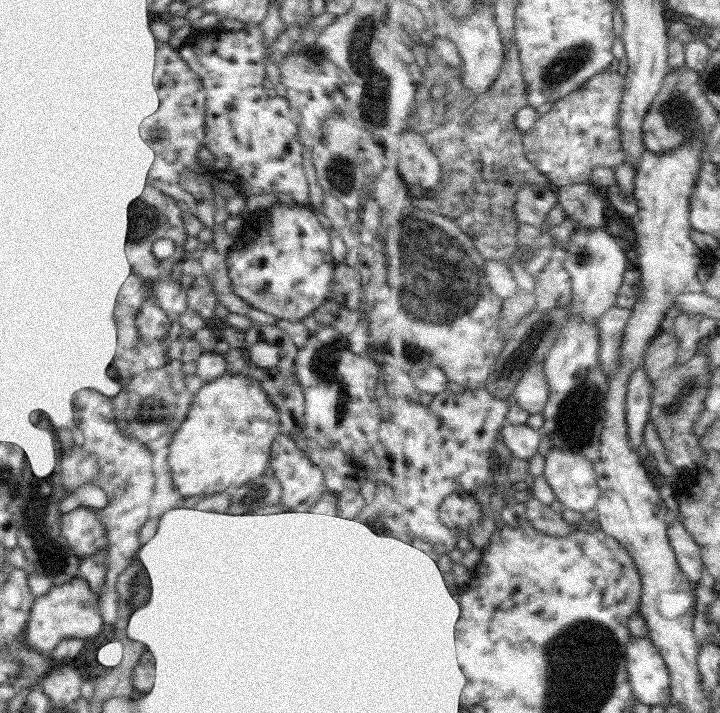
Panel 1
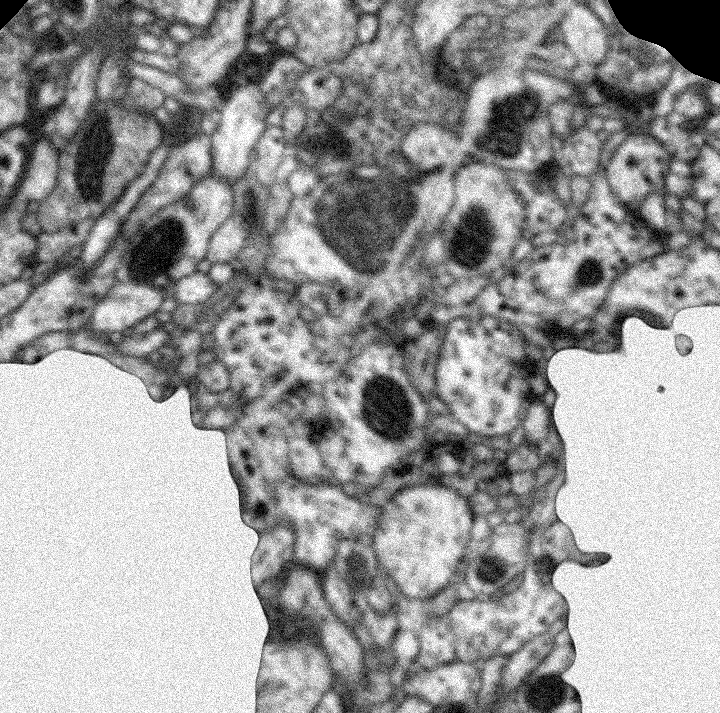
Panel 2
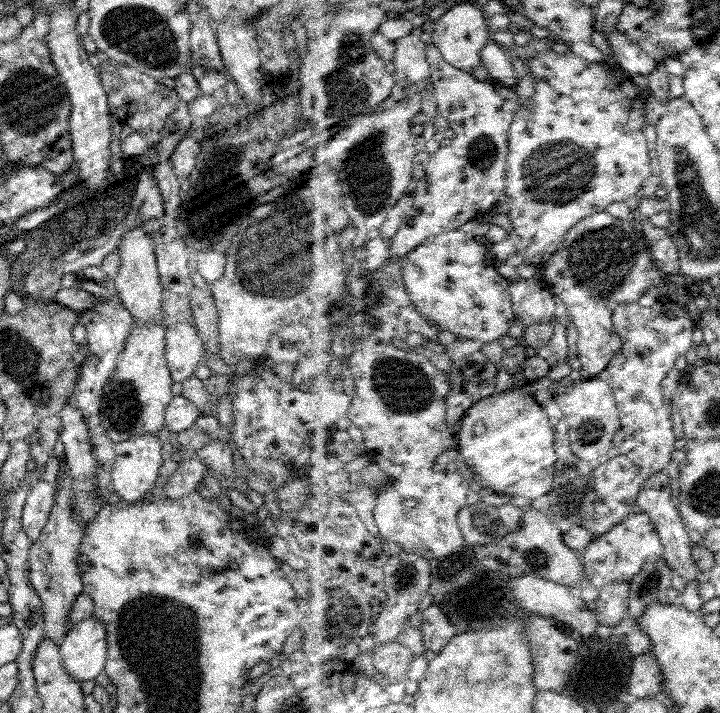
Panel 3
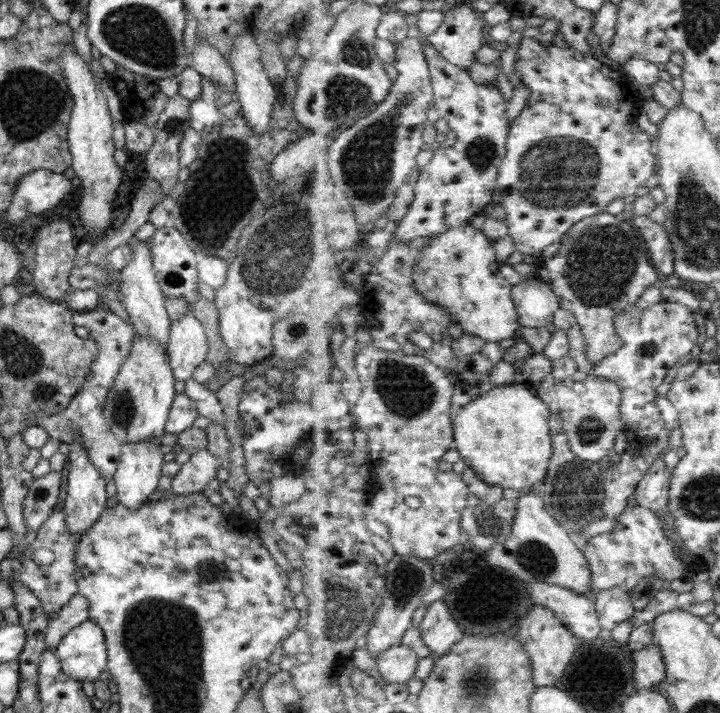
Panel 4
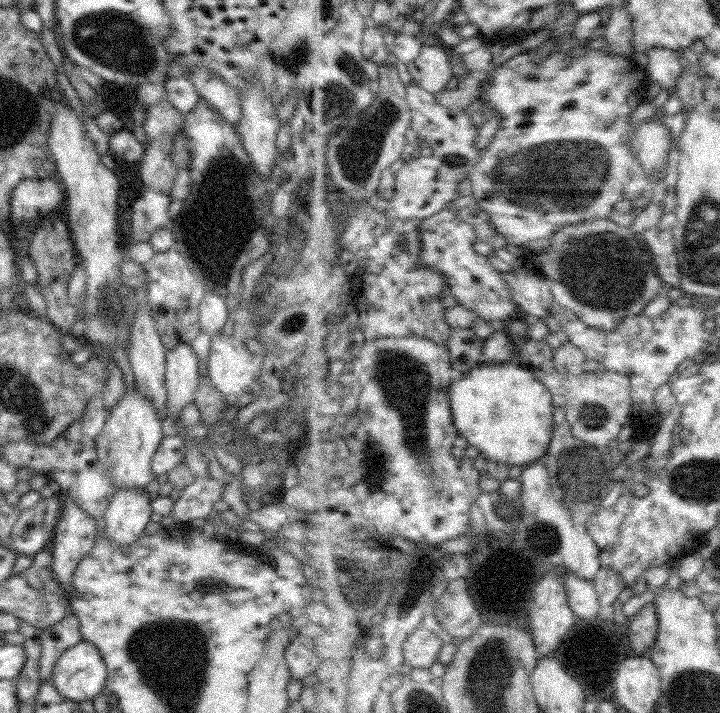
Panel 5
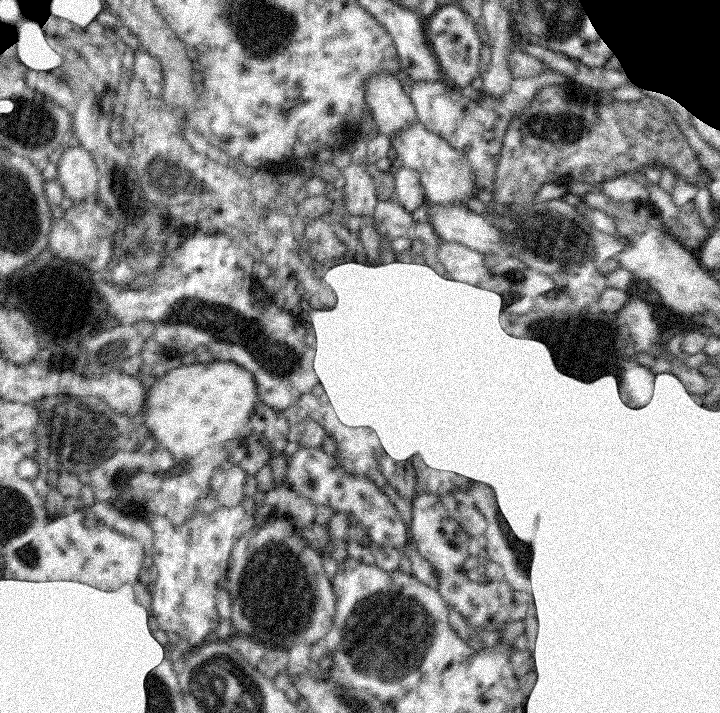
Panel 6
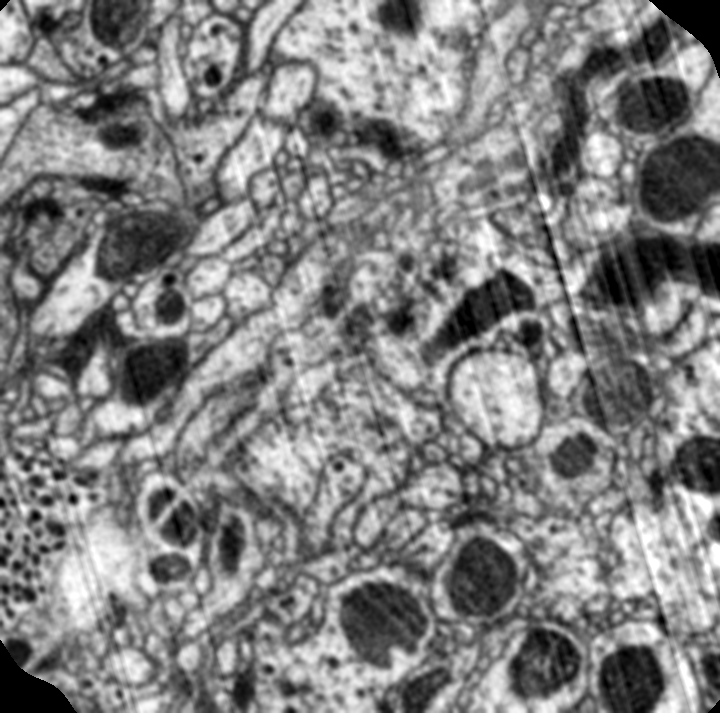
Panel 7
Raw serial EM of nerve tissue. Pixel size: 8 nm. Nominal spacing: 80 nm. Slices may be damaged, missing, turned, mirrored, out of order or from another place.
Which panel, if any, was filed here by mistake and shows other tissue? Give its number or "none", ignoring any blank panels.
none

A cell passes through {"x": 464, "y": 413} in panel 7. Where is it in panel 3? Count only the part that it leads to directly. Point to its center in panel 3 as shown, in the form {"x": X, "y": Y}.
{"x": 507, "y": 440}

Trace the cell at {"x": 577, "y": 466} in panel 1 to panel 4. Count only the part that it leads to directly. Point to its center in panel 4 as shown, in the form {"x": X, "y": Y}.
{"x": 137, "y": 477}

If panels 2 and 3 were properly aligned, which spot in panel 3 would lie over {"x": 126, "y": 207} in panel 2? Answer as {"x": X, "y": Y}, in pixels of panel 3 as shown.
{"x": 76, "y": 384}

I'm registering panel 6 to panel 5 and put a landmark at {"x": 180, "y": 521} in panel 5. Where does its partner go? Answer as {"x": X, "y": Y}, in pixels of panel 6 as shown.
{"x": 355, "y": 148}

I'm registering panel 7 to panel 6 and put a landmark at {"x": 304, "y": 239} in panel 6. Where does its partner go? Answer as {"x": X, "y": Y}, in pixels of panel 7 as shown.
{"x": 384, "y": 227}

